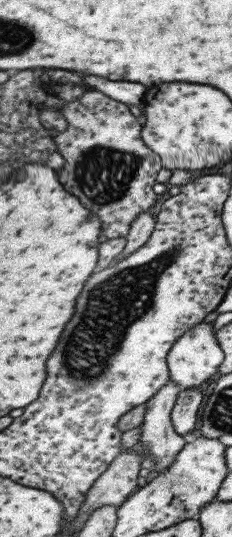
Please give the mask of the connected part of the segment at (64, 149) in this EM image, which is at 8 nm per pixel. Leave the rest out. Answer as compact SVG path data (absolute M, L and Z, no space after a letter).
M89 90L81 98L67 103L60 111L68 122L67 129L53 137L61 156L66 160L59 174L61 184L67 188L67 192L79 196L85 208L101 218L103 234L108 239L126 237L135 218L149 211L159 200L153 186L156 183L157 171L162 168L160 156L145 144L141 136L142 125L128 106L109 98L103 92Z

